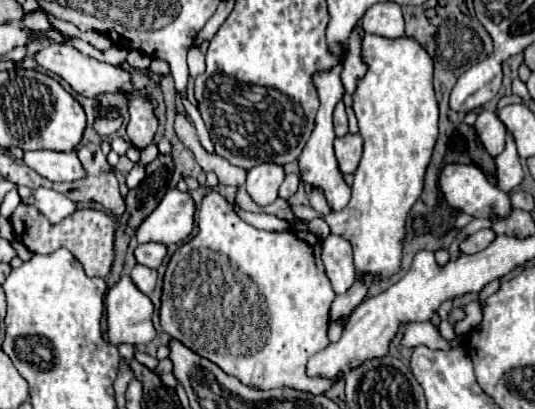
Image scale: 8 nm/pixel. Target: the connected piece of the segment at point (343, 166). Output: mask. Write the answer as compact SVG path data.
M344 135L334 141L336 145L336 159L338 167L344 175L350 175L356 171L362 155L362 137L360 135Z

